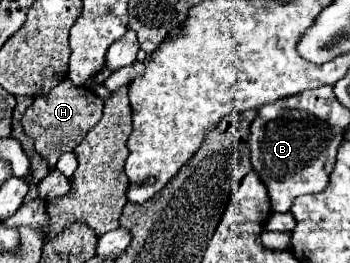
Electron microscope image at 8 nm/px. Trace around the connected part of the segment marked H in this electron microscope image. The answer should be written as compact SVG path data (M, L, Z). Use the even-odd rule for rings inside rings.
M69 78L61 80L47 98L35 98L35 102L25 110L21 124L25 134L35 142L35 150L39 156L55 168L57 160L65 152L73 152L75 146L83 140L83 136L99 122L103 112L103 102L91 92L75 88ZM31 118L37 118L37 122L31 122Z

